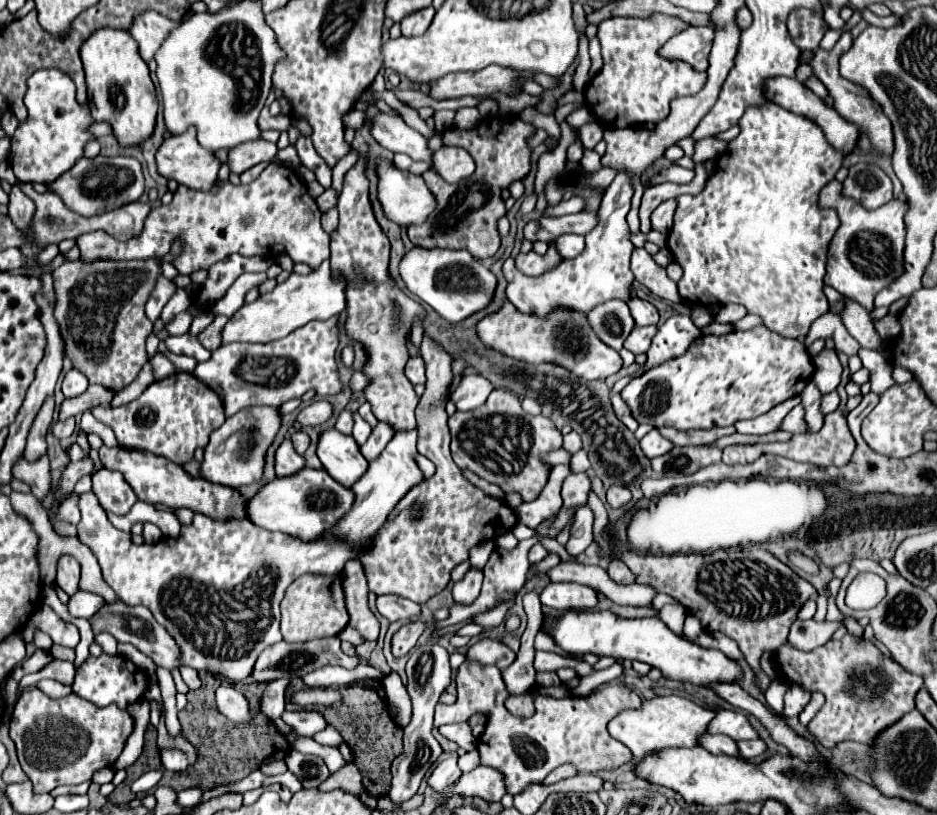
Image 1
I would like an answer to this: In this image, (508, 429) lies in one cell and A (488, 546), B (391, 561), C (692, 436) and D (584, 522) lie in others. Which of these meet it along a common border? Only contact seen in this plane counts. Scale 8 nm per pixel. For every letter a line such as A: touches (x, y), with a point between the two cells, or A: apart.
A: apart
B: touches (450, 445)
C: apart
D: apart

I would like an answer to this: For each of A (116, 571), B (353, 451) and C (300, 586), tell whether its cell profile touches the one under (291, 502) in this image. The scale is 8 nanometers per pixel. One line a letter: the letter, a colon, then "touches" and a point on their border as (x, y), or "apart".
A: touches (297, 536)
B: touches (336, 480)
C: apart

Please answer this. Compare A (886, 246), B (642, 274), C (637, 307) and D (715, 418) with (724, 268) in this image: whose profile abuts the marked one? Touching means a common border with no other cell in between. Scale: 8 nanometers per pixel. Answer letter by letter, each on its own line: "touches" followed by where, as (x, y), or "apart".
A: touches (835, 231)
B: touches (677, 291)
C: apart
D: touches (781, 334)

